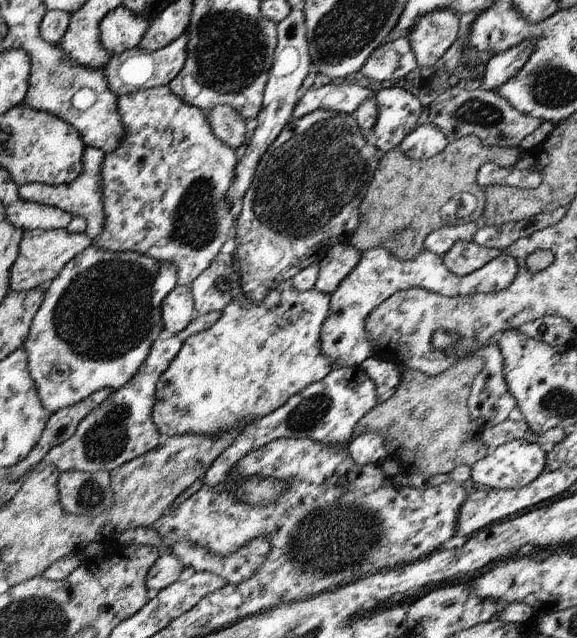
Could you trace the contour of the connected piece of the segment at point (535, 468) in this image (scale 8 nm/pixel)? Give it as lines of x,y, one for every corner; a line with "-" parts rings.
524,439
507,442
493,449
490,454
472,467
473,481
491,489
524,489
532,484
547,469
547,454
537,443
526,442

